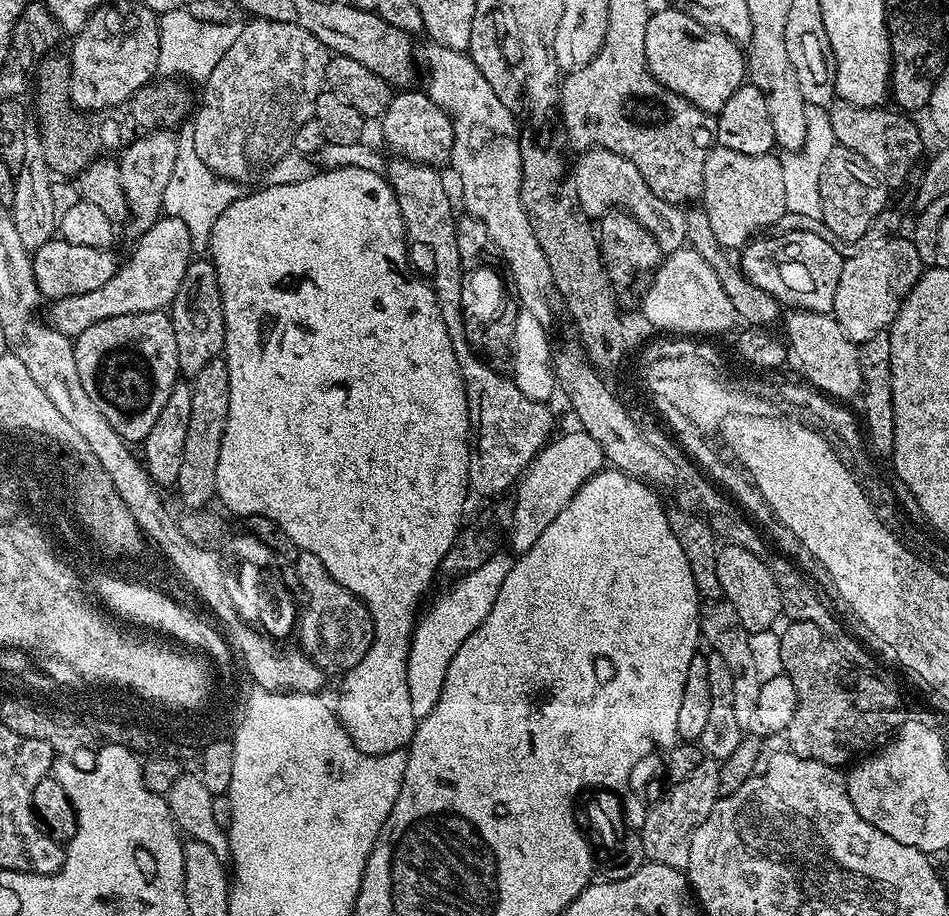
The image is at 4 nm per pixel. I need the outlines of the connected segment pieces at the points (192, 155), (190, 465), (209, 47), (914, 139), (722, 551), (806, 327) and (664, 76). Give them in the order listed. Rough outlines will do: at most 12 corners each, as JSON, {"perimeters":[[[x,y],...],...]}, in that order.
{"perimeters":[[[179,141],[162,212],[207,253],[214,222],[241,185],[214,174]],[[228,361],[191,381],[174,488],[192,510],[217,499]],[[159,17],[157,73],[203,82],[241,25]],[[827,105],[839,147],[884,181],[912,172],[924,140],[911,115]],[[729,542],[716,558],[723,599],[749,634],[782,616],[769,561]],[[831,314],[783,317],[791,359],[840,402],[861,395],[860,349]],[[673,6],[648,17],[657,82],[719,114],[746,80],[741,45]]]}

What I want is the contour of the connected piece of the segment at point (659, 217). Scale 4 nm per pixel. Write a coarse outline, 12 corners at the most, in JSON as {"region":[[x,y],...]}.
{"region":[[605,148],[577,156],[588,217],[629,212],[661,253],[685,247],[685,209],[658,198],[634,162]]}

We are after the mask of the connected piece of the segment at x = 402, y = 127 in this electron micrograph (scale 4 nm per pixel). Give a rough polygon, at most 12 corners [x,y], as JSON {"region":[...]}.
{"region":[[400,90],[379,117],[397,157],[452,158],[452,119],[427,91]]}

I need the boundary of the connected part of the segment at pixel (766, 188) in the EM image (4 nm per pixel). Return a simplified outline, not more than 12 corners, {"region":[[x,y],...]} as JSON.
{"region":[[709,148],[702,207],[743,249],[787,206],[780,159]]}

